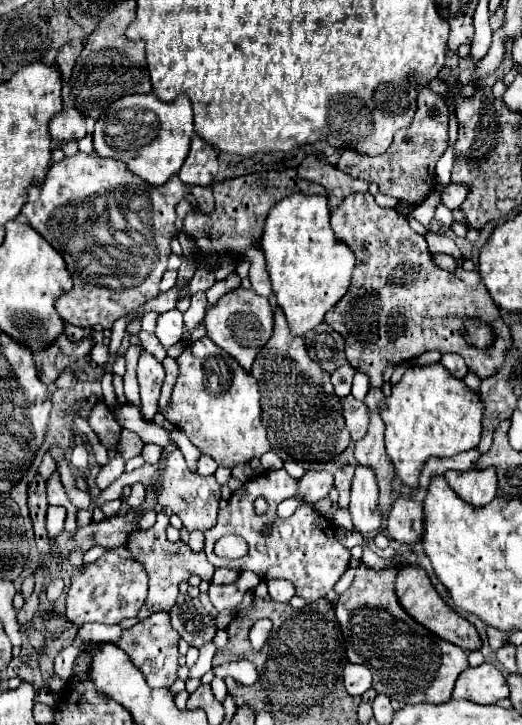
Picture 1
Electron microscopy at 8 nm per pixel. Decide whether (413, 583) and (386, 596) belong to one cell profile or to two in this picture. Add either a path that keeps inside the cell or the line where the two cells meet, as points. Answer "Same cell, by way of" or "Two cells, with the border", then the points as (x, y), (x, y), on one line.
Two cells, with the border (399, 567), (395, 589), (398, 600), (405, 607), (406, 612), (409, 612), (410, 616), (413, 616), (422, 626), (431, 630), (440, 638), (462, 647)

